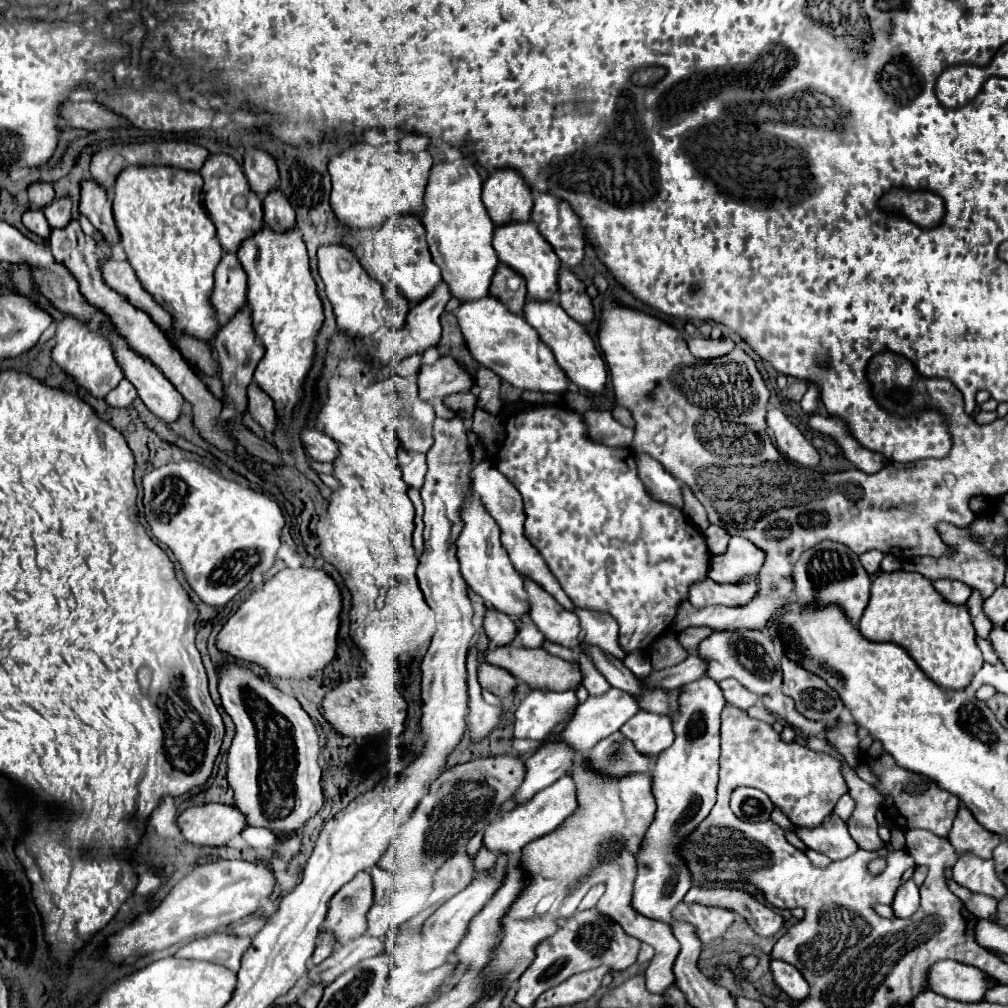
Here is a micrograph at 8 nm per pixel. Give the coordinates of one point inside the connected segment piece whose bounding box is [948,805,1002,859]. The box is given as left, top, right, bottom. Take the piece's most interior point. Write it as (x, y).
(967, 834)

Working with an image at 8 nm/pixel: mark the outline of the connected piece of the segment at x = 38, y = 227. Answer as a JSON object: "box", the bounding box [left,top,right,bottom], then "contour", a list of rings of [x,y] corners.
{"box":[22,209,50,239],"contour":[[[28,209],[24,215],[22,215],[22,223],[28,231],[32,231],[34,235],[42,237],[42,239],[48,239],[48,233],[50,233],[50,225],[44,217],[42,211],[38,209]]]}

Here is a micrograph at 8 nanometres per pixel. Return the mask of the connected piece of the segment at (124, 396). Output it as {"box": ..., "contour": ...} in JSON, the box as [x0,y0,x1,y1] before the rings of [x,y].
{"box":[106,379,136,407],"contour":[[[122,379],[108,395],[106,395],[106,401],[110,407],[130,407],[132,401],[136,399],[136,387],[128,381],[128,379]]]}

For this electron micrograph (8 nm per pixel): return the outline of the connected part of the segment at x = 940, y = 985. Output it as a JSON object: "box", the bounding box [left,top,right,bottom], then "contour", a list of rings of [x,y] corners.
{"box":[928,961,996,1003],"contour":[[[938,961],[930,969],[928,983],[932,991],[964,1003],[980,1003],[986,991],[996,987],[996,983],[990,981],[990,975],[982,969],[956,961]]]}

